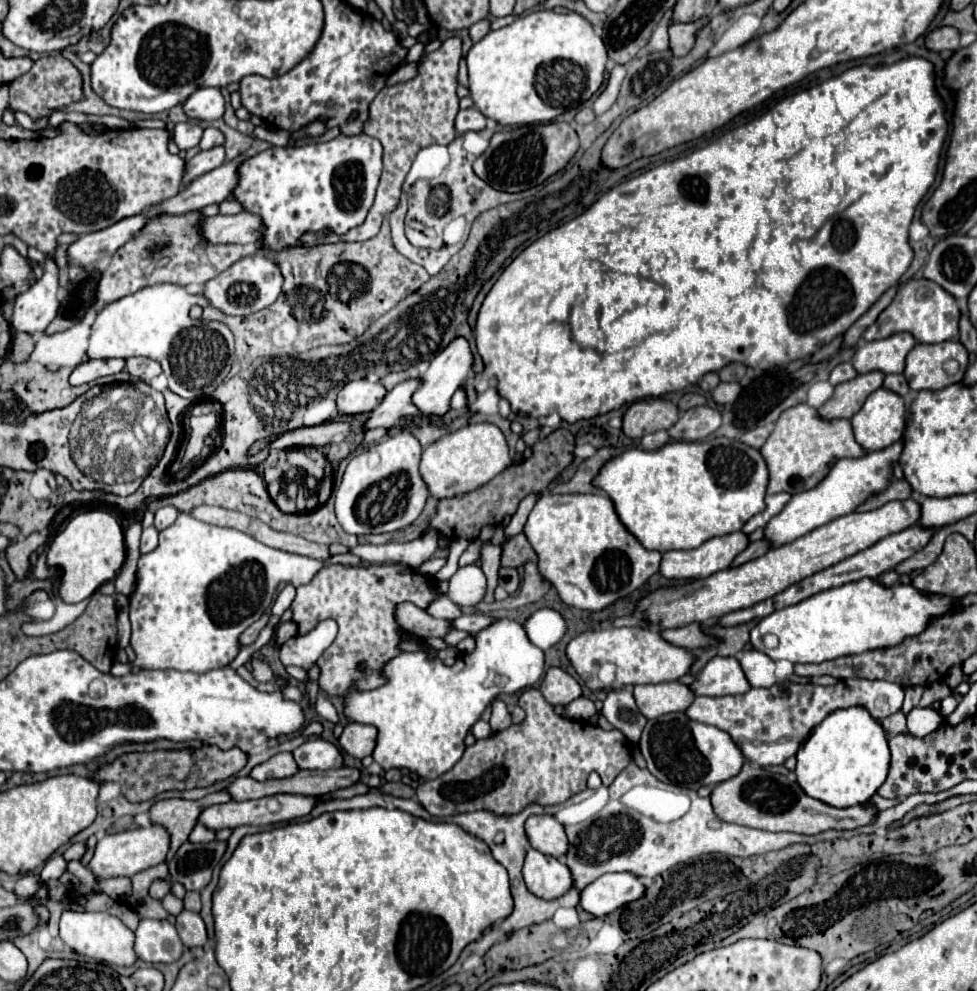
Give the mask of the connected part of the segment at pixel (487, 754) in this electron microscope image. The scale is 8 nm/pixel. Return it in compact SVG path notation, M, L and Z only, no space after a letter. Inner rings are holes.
M526 689L520 695L520 707L526 709L526 719L520 725L510 725L504 731L494 733L488 739L476 741L472 747L466 747L464 757L444 775L424 781L416 795L420 805L436 817L448 817L456 813L466 813L466 811L494 811L498 815L506 813L518 813L530 803L540 803L540 805L558 805L570 799L572 795L580 793L586 789L586 779L593 771L597 772L606 787L614 781L614 777L632 761L630 759L630 745L626 737L612 729L604 731L600 727L594 727L592 723L584 721L572 721L558 717L552 709L552 705L542 697L538 689Z

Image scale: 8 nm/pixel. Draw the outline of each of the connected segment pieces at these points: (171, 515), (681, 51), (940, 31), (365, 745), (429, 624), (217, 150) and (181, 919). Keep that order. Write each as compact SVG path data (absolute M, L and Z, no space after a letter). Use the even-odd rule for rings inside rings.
M164 505L164 507L160 507L160 509L154 513L154 527L156 527L158 531L162 531L162 529L166 529L168 525L172 525L172 523L176 521L176 517L178 517L176 507Z
M700 17L692 23L678 23L678 21L670 21L668 23L668 35L670 35L670 51L676 57L682 57L686 53L690 53L690 49L694 47L696 41L696 33L708 23L706 17Z
M938 27L928 33L926 47L932 51L956 51L960 47L960 31L956 27Z
M348 723L338 739L340 749L354 759L364 759L376 747L376 729L372 725Z
M414 603L396 605L396 623L406 631L416 633L418 637L444 637L450 631L450 621L430 617Z
M214 147L214 149L208 149L208 151L200 151L190 161L186 161L184 175L182 175L182 183L184 183L182 187L192 183L192 179L220 167L222 163L224 163L224 147Z
M182 911L176 917L176 929L186 947L202 947L208 939L202 917L192 911Z

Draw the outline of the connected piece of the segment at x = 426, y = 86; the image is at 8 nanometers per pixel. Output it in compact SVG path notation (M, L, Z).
M450 37L442 43L434 53L424 53L418 61L418 75L406 83L398 83L394 87L384 87L376 99L370 103L370 117L364 123L364 133L376 137L384 147L384 171L380 177L380 185L376 191L374 205L368 211L368 217L362 225L350 229L344 235L338 235L330 229L318 233L304 233L298 241L300 247L314 247L324 243L340 243L340 241L366 241L372 239L382 225L382 219L390 215L398 203L402 193L402 183L406 173L416 157L416 153L428 145L448 145L456 137L454 117L458 113L458 61L462 57L462 41L458 37Z

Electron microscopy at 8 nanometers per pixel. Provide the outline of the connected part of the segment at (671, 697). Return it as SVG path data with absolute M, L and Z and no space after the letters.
M678 681L634 687L634 701L646 719L656 719L666 713L686 711L692 699L694 699L692 691Z

